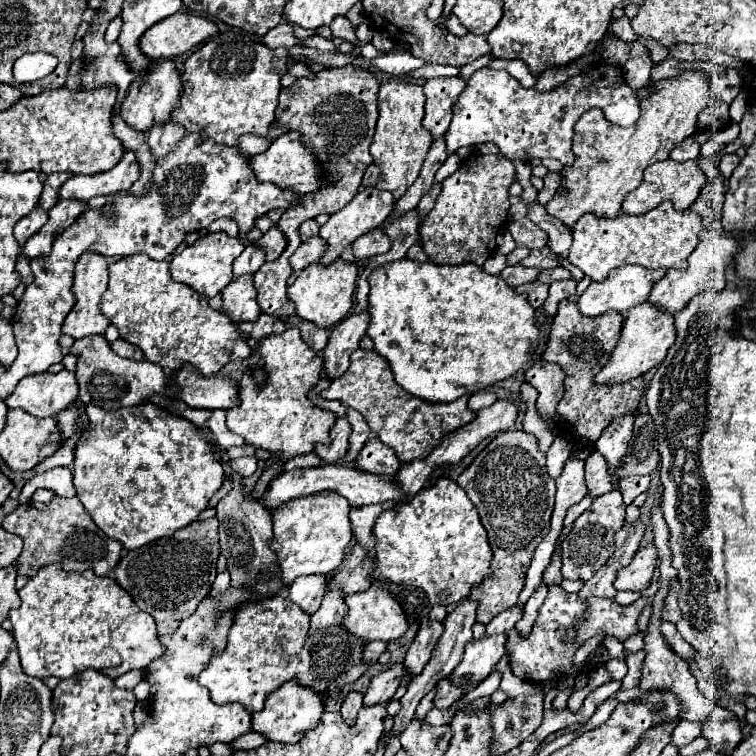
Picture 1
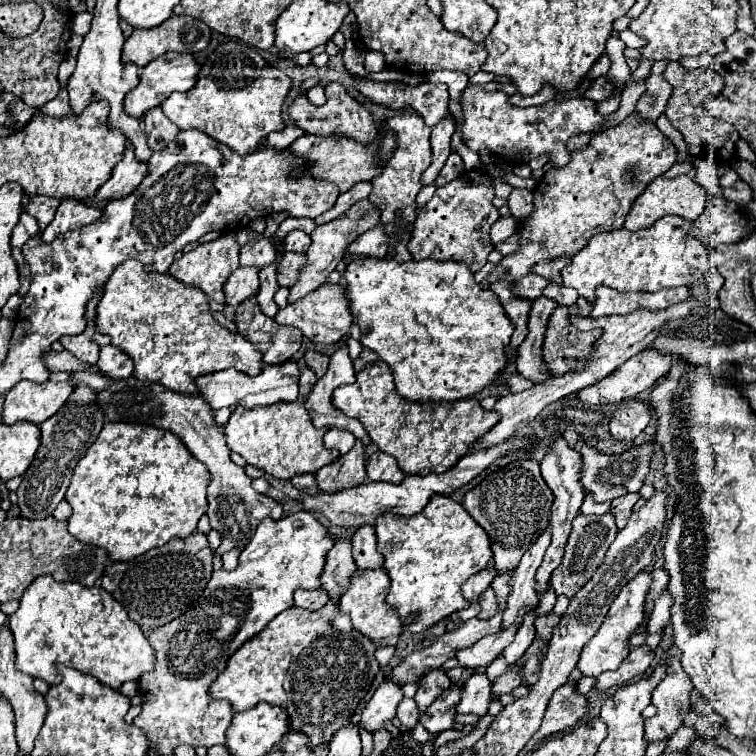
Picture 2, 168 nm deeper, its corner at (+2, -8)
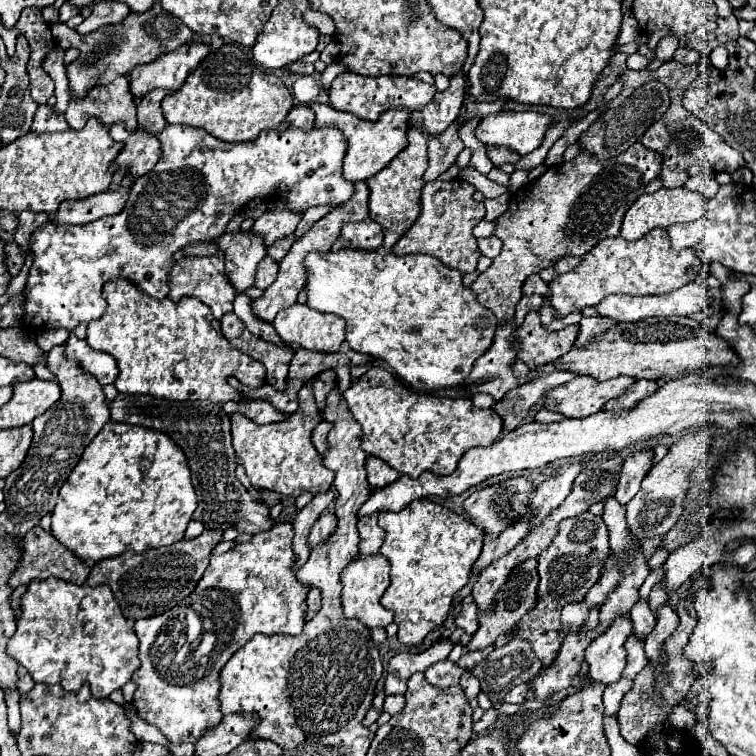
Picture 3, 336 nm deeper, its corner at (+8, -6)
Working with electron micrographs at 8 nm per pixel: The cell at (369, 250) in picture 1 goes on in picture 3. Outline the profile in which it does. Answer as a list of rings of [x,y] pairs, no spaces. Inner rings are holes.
[[[370,218],[350,222],[342,228],[342,238],[360,250],[376,250],[382,244],[382,226]]]

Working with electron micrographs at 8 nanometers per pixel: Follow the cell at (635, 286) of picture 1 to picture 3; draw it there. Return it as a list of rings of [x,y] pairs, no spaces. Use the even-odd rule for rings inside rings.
[[[690,282],[684,288],[678,288],[676,292],[668,292],[662,296],[624,296],[624,294],[612,294],[608,298],[604,298],[596,310],[600,312],[600,316],[606,318],[614,318],[616,322],[638,322],[644,318],[662,318],[662,316],[692,316],[700,310],[710,308],[714,302],[714,298],[710,296],[710,292],[700,284],[700,282]]]

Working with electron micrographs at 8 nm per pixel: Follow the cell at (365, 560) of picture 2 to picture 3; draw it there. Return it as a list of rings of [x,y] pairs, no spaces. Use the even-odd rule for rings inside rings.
[[[370,514],[358,520],[358,532],[360,532],[360,554],[378,554],[382,542],[384,542],[384,532],[378,526],[378,514]]]

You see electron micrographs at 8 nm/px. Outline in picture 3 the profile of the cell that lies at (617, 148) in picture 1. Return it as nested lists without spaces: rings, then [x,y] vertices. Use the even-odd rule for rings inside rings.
[[[640,142],[624,154],[596,162],[590,154],[578,154],[570,162],[550,166],[538,180],[524,184],[510,194],[508,210],[498,216],[494,236],[502,240],[502,252],[492,260],[492,266],[482,272],[470,286],[478,301],[498,318],[498,324],[508,324],[514,318],[514,308],[522,298],[522,284],[530,274],[550,268],[564,256],[584,256],[600,240],[620,234],[620,222],[626,210],[636,202],[650,180],[660,174],[662,156],[646,150]]]

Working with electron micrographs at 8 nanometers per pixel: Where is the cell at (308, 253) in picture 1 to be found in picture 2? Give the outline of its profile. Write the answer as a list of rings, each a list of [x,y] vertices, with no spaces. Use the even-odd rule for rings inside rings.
[[[286,252],[282,256],[282,262],[278,266],[278,284],[290,288],[292,284],[298,282],[298,272],[302,270],[302,264],[306,264],[306,254],[298,252]]]

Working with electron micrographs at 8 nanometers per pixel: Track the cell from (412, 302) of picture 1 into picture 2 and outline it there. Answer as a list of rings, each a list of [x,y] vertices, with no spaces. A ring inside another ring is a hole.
[[[366,258],[348,264],[344,276],[348,282],[346,298],[360,326],[360,342],[392,368],[396,392],[404,400],[420,404],[464,400],[492,384],[506,368],[506,346],[510,344],[514,326],[498,296],[482,288],[466,264],[436,260],[398,264],[386,258]]]

